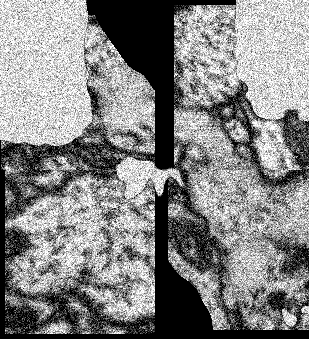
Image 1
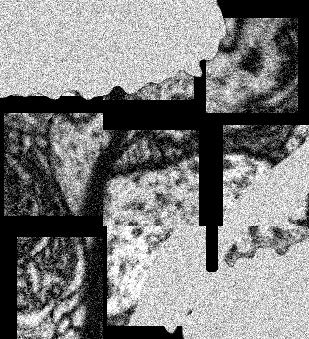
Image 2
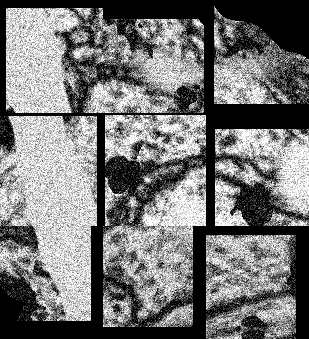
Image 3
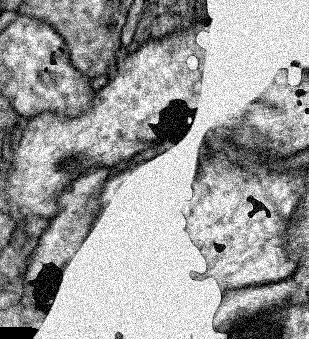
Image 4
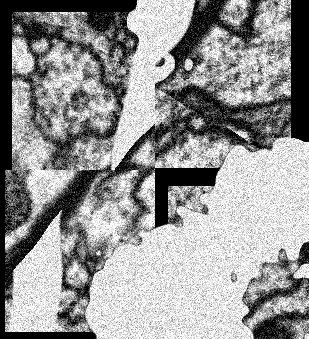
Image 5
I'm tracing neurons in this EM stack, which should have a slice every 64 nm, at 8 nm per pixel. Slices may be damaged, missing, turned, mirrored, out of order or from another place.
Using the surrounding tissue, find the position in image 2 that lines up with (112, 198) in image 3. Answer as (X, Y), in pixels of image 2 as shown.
(186, 92)

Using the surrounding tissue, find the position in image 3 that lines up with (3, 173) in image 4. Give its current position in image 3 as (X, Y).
(258, 87)

